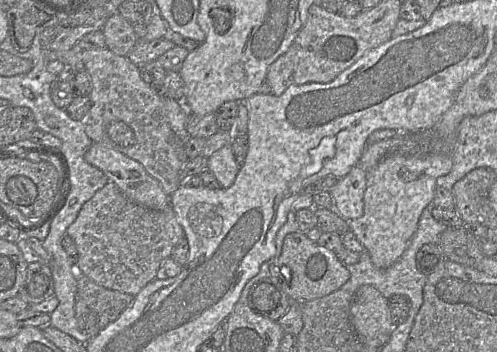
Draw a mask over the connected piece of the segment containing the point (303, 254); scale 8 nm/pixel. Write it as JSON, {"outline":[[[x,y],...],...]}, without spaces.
{"outline":[[[300,231],[285,236],[277,265],[282,274],[281,287],[292,302],[302,304],[331,294],[350,278],[349,270],[339,260],[335,252],[320,246]]]}

